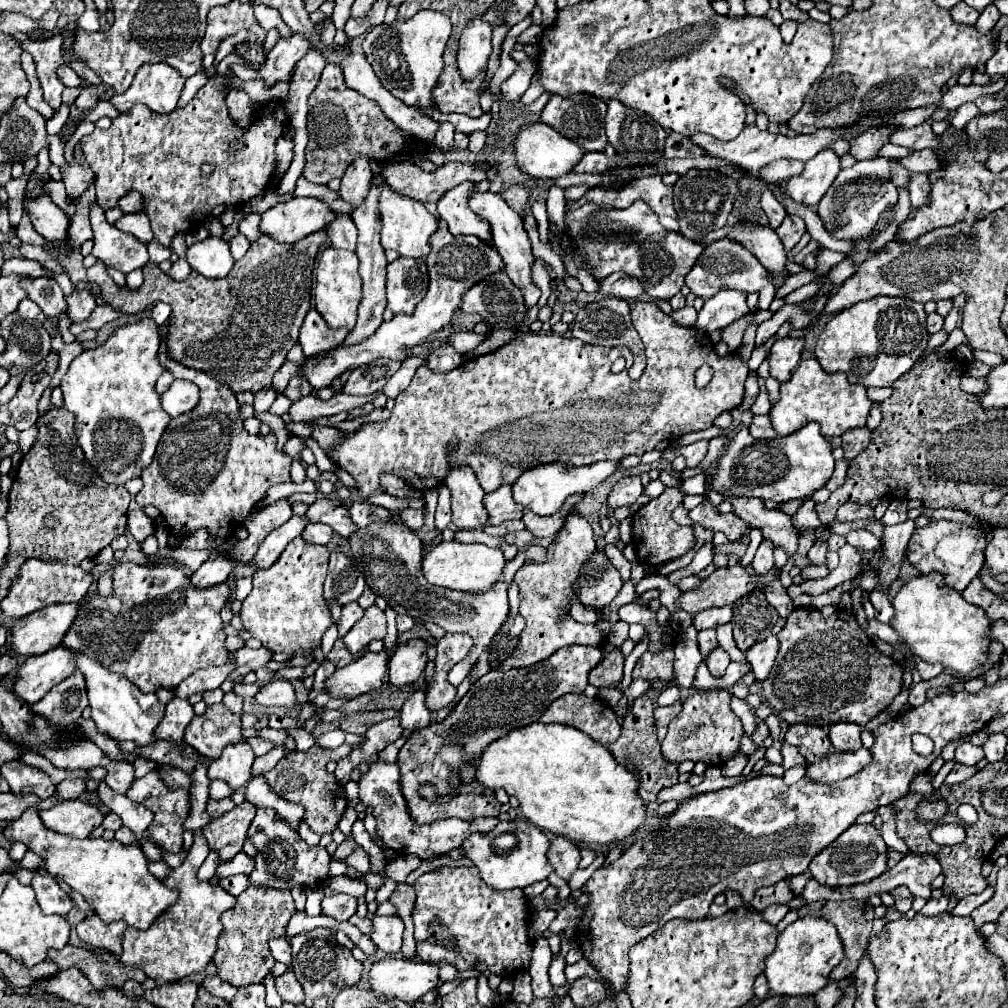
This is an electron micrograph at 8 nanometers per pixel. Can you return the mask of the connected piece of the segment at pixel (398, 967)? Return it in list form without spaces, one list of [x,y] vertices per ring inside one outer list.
[[[383,958],[375,962],[369,982],[375,994],[395,996],[403,1002],[415,1002],[441,984],[437,964],[407,958]]]

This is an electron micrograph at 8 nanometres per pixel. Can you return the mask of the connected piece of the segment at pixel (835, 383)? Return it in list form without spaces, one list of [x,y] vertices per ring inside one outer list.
[[[817,358],[803,360],[791,374],[787,382],[779,388],[779,402],[771,406],[769,420],[773,430],[779,436],[787,436],[795,430],[799,430],[807,422],[819,422],[821,434],[825,438],[841,436],[849,428],[859,428],[867,424],[867,416],[871,410],[871,400],[865,394],[865,388],[859,384],[849,384],[847,376],[843,372],[827,374]]]

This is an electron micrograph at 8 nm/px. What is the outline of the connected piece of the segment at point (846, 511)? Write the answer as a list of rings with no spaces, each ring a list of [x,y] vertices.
[[[843,504],[839,506],[837,510],[837,520],[839,522],[853,522],[853,520],[859,520],[859,518],[867,518],[867,516],[873,516],[873,508],[871,506],[859,506],[859,504]]]

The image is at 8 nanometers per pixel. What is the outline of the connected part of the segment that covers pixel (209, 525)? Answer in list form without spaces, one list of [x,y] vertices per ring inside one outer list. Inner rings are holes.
[[[161,344],[159,352],[161,352],[159,360],[161,360],[163,368],[171,370],[173,376],[191,380],[193,384],[199,386],[201,402],[195,410],[191,410],[183,416],[177,416],[169,422],[167,432],[161,436],[161,442],[157,446],[151,466],[143,468],[143,474],[141,474],[143,488],[135,496],[135,500],[139,506],[147,506],[147,504],[157,506],[169,534],[175,538],[179,538],[179,536],[187,538],[201,528],[207,530],[211,538],[231,538],[243,526],[249,512],[253,512],[255,504],[263,500],[265,492],[273,484],[283,484],[283,482],[291,480],[289,472],[291,472],[293,460],[291,460],[291,456],[275,450],[273,432],[269,432],[265,436],[255,436],[243,428],[243,418],[239,414],[237,396],[225,384],[217,382],[215,378],[207,376],[205,372],[195,372],[191,368],[183,368],[181,364],[175,364],[167,356],[165,344]]]

